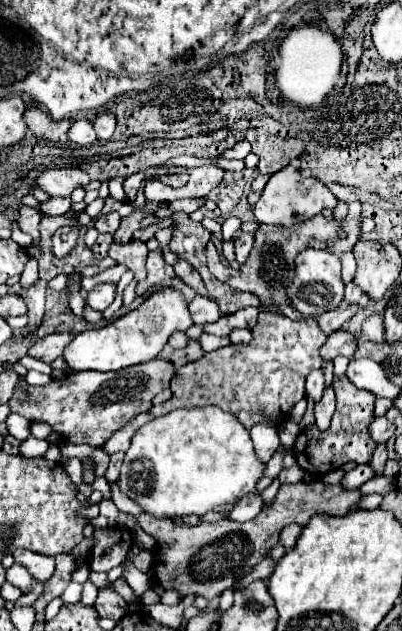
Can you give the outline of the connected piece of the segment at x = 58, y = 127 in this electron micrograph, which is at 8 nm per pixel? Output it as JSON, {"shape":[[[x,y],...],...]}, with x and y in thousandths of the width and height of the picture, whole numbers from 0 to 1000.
{"shape":[[[70,170],[60,176],[60,192],[90,220],[109,220],[109,223],[129,223],[129,227],[139,227],[179,198],[179,189],[139,192],[95,170]]]}

